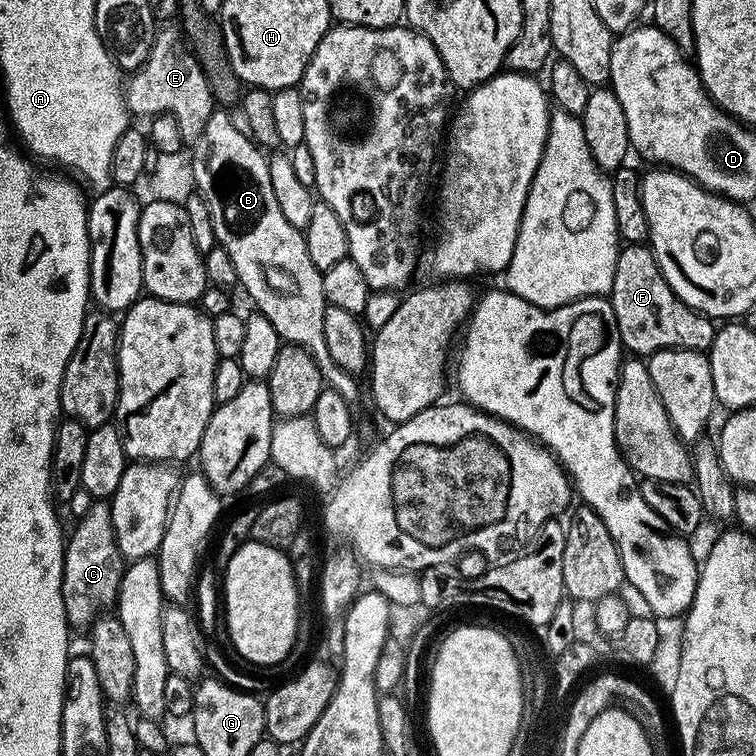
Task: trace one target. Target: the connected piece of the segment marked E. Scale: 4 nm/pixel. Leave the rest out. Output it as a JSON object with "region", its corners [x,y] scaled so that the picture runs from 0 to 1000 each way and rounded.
{"region":[[[231,36],[208,41],[198,71],[188,89],[181,90],[167,106],[167,136],[176,155],[202,156],[217,149],[229,152],[245,192],[262,188],[272,161],[283,147],[280,120],[272,108],[272,98],[262,87],[239,44]]]}

